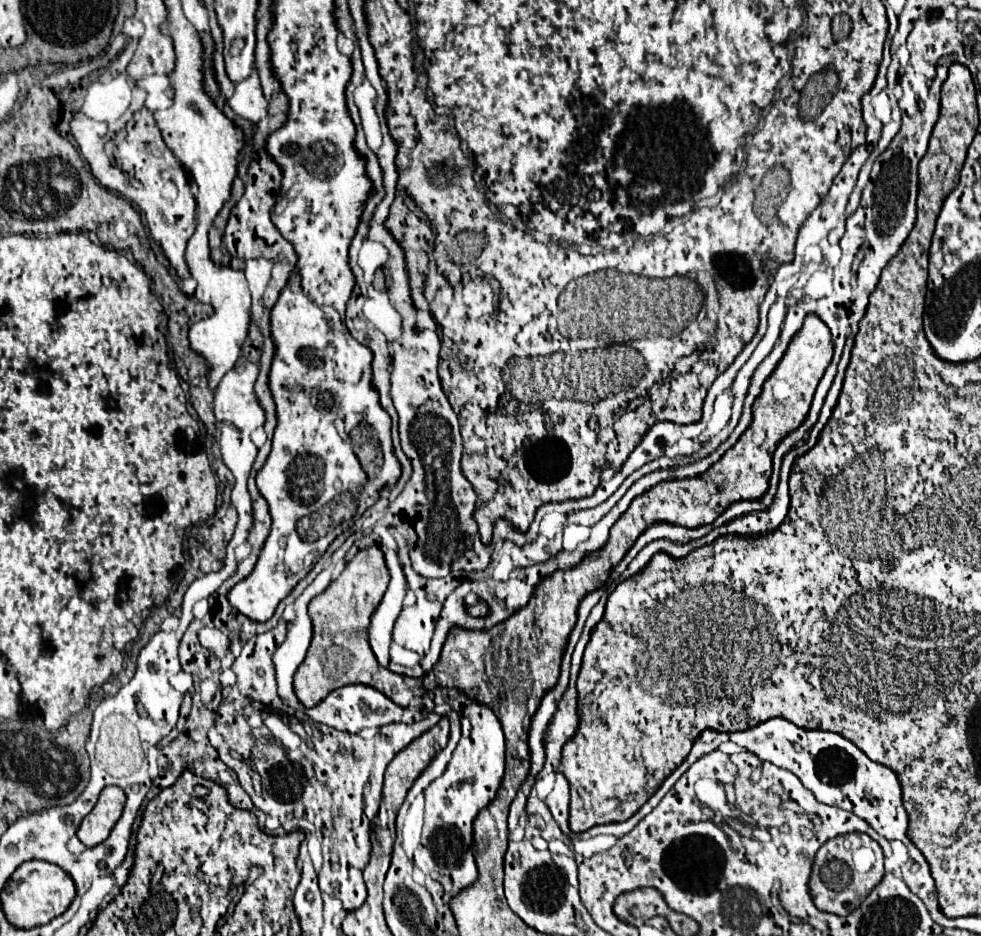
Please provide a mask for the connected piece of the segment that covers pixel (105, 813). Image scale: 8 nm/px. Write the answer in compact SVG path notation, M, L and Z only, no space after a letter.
M106 786L100 792L100 798L92 812L84 816L80 822L80 828L76 830L78 840L86 846L92 848L108 838L108 832L112 830L112 824L120 818L120 812L124 808L124 792L116 786Z

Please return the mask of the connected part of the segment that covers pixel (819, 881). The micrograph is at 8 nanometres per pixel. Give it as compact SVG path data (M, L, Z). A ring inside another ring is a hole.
M850 832L844 836L830 838L816 852L812 874L808 880L808 892L818 910L830 912L836 916L848 916L856 904L868 896L868 892L882 880L884 876L884 856L878 842L874 842L868 834Z

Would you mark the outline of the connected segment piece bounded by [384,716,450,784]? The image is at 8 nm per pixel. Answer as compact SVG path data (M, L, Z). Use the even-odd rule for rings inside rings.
M442 716L436 726L412 740L388 764L384 784L412 784L412 780L416 780L416 776L428 766L428 760L432 760L432 756L436 756L436 752L448 742L448 730L448 718Z

